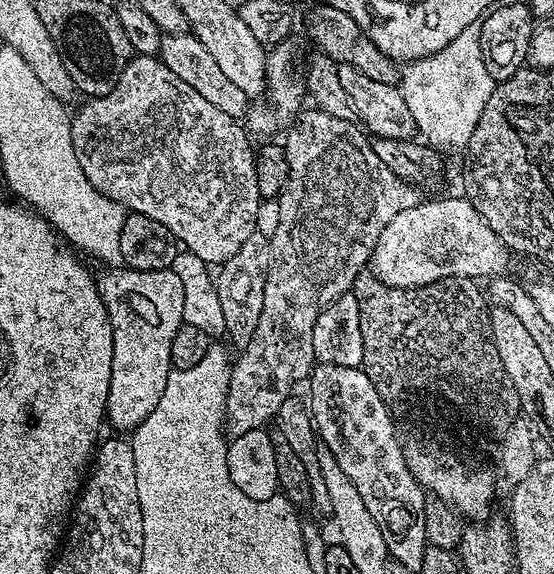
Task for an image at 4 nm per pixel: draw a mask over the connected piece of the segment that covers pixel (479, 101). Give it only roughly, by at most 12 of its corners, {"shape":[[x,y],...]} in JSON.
{"shape":[[479,22],[408,62],[416,131],[466,148],[496,85]]}

